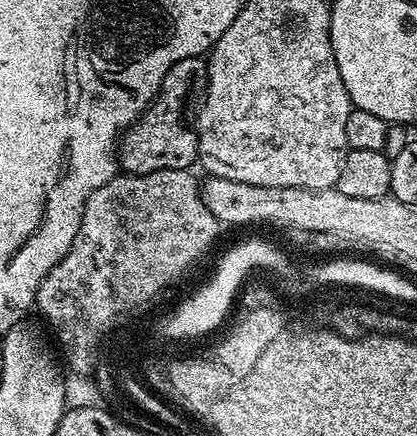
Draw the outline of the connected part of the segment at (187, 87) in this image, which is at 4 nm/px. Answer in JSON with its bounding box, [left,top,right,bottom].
[118,56,206,176]

